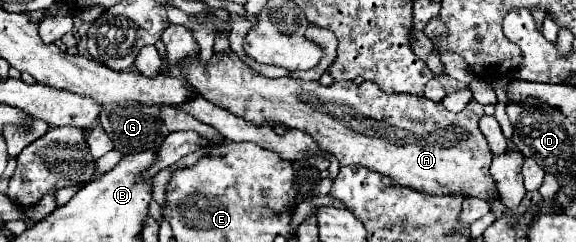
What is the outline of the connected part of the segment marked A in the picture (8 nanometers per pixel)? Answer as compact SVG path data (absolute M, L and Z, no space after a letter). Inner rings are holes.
M235 52L215 54L209 62L201 62L199 56L183 58L177 62L185 80L209 102L217 102L217 106L233 112L235 116L255 124L255 126L275 126L281 124L285 128L295 128L311 134L325 150L333 152L341 166L357 164L379 174L389 176L401 186L413 186L415 190L425 190L427 194L461 194L475 196L487 200L489 194L497 198L493 178L489 174L491 154L481 134L477 122L479 116L471 110L463 110L459 114L447 112L443 104L435 104L423 96L411 94L387 94L373 86L373 82L363 82L355 86L351 80L335 82L331 86L321 86L319 82L305 82L297 78L265 78L253 68L249 68Z

